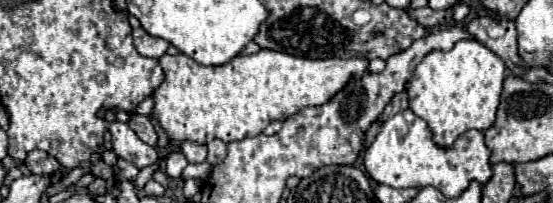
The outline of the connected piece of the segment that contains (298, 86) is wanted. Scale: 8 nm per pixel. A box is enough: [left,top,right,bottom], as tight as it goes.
[152,50,368,150]

